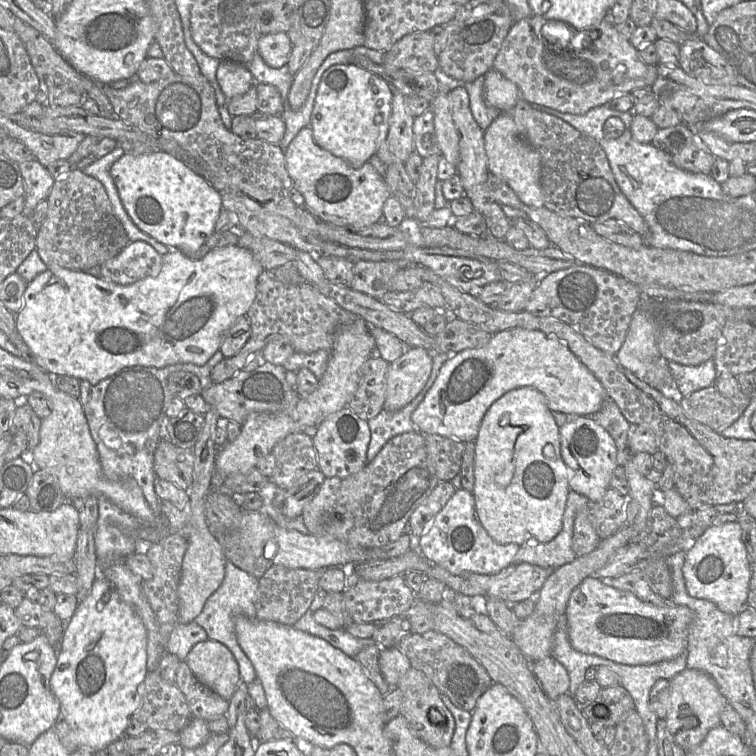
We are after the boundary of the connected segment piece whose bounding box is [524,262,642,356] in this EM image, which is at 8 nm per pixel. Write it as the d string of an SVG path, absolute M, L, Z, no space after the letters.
M580 262L537 278L538 285L524 311L537 317L560 320L577 330L596 348L616 356L642 299L638 285L606 270Z

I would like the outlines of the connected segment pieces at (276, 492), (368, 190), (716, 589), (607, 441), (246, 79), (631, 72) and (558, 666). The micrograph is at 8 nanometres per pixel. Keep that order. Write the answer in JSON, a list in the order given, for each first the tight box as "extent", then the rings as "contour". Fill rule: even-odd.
[{"extent":[257,480,309,535],"contour":[[[268,480],[257,493],[261,496],[263,501],[262,512],[278,526],[299,531],[303,535],[309,534],[301,515],[292,519],[283,515],[282,508],[286,499],[285,490]]]},{"extent":[284,127,391,227],"contour":[[[310,127],[302,128],[284,151],[286,169],[293,186],[304,196],[305,206],[323,222],[336,226],[368,227],[378,223],[383,215],[385,201],[391,196],[385,179],[368,161],[354,168],[345,160],[318,146]]]},{"extent":[682,522,751,615],"contour":[[[739,522],[710,526],[686,552],[682,572],[690,596],[712,601],[721,611],[732,615],[747,609],[751,563]]]},{"extent":[560,417,618,503],"contour":[[[571,417],[560,427],[561,456],[569,469],[569,488],[585,496],[590,503],[600,501],[610,487],[618,451],[612,436],[592,417]]]},{"extent":[216,60,256,103],"contour":[[[229,60],[220,62],[216,78],[227,103],[232,98],[246,93],[256,83],[244,65]]]},{"extent":[492,15,658,115],"contour":[[[538,15],[514,22],[495,57],[492,69],[515,83],[520,89],[521,99],[528,103],[578,115],[605,105],[616,96],[638,88],[650,89],[654,84],[658,75],[657,66],[645,64],[638,55],[638,49],[620,34],[613,23],[603,20],[595,29],[583,31],[581,49],[574,49],[570,44],[568,29],[572,28],[564,22],[546,20]],[[545,25],[554,28],[549,36],[556,37],[555,42],[543,36],[542,27]]]},{"extent":[530,656,569,700],"contour":[[[552,656],[530,661],[531,670],[550,700],[555,700],[569,689],[569,676],[565,667]]]}]

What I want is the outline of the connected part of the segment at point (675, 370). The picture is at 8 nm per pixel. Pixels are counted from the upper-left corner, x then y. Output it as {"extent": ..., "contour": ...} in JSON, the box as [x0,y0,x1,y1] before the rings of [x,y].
{"extent":[667,359,718,400],"contour":[[[713,359],[698,366],[685,366],[672,361],[667,364],[678,389],[678,400],[714,385],[718,378]]]}

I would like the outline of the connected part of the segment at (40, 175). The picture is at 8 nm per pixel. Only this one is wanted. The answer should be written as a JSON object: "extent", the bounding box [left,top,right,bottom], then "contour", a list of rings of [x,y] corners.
{"extent":[18,159,55,219],"contour":[[[36,159],[18,164],[24,181],[25,205],[23,214],[31,219],[36,205],[49,196],[55,180],[47,168]]]}

